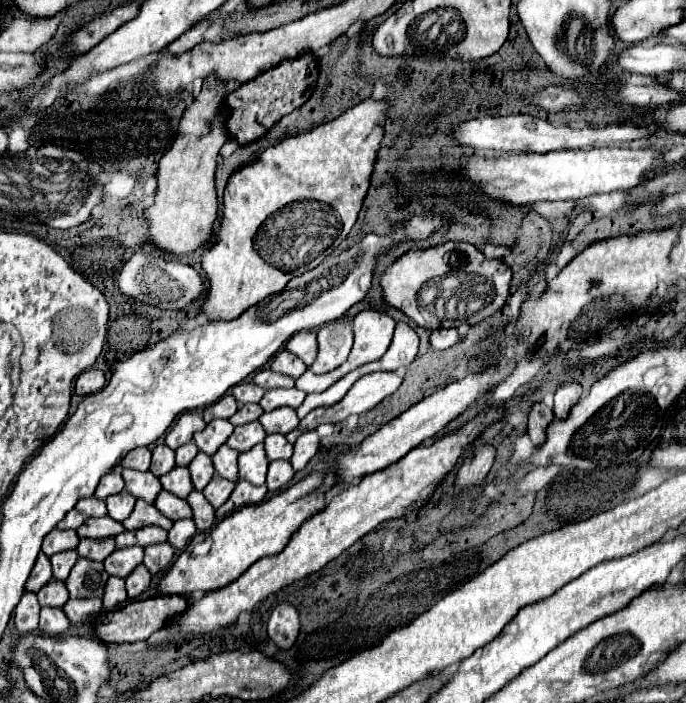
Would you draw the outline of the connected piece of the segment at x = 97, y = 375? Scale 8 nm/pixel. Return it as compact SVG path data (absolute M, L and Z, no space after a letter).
M87 369L83 371L77 381L75 381L75 391L79 395L91 395L95 391L99 391L105 385L105 375L99 369Z

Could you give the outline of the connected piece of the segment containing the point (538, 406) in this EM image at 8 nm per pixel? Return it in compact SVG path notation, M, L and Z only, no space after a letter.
M535 403L531 407L527 433L533 441L533 445L541 445L545 441L545 429L551 421L553 421L553 409L549 409L545 403Z

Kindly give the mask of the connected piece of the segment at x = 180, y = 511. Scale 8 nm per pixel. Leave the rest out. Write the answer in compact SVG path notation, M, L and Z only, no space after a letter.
M161 491L155 499L155 507L169 519L177 521L177 519L185 519L191 517L191 507L185 499L169 493L169 491Z

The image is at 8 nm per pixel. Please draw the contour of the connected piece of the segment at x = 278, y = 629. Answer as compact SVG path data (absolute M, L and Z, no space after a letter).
M279 601L267 623L269 639L277 643L279 649L289 649L299 633L299 615L289 601Z

